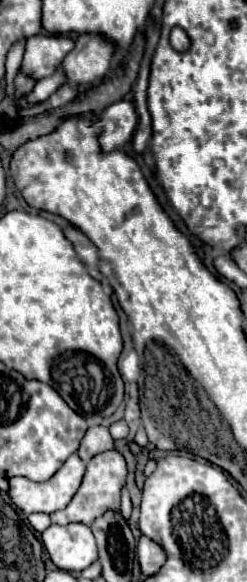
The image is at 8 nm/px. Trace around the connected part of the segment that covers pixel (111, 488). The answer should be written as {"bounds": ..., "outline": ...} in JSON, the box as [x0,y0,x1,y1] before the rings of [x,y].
{"bounds":[50,450,128,524],"outline":[[[108,450],[108,452],[102,452],[102,454],[94,456],[86,466],[86,474],[84,474],[82,486],[78,488],[76,496],[72,498],[72,502],[64,510],[58,510],[58,512],[50,514],[52,522],[54,524],[70,524],[70,522],[92,524],[92,520],[96,516],[104,514],[108,508],[118,510],[120,508],[120,488],[124,486],[126,472],[128,472],[126,462],[116,450]]]}

